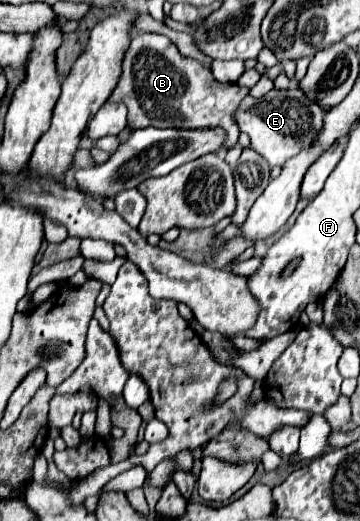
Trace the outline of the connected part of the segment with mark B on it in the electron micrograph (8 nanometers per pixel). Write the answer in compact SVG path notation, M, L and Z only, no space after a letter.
M141 33L131 41L131 47L123 59L123 75L111 93L109 101L123 101L129 109L127 127L131 131L157 127L157 129L223 129L225 141L223 151L237 145L239 129L233 125L233 109L241 103L241 97L249 93L241 85L221 85L213 81L209 67L193 57L185 57L177 47L163 35Z

